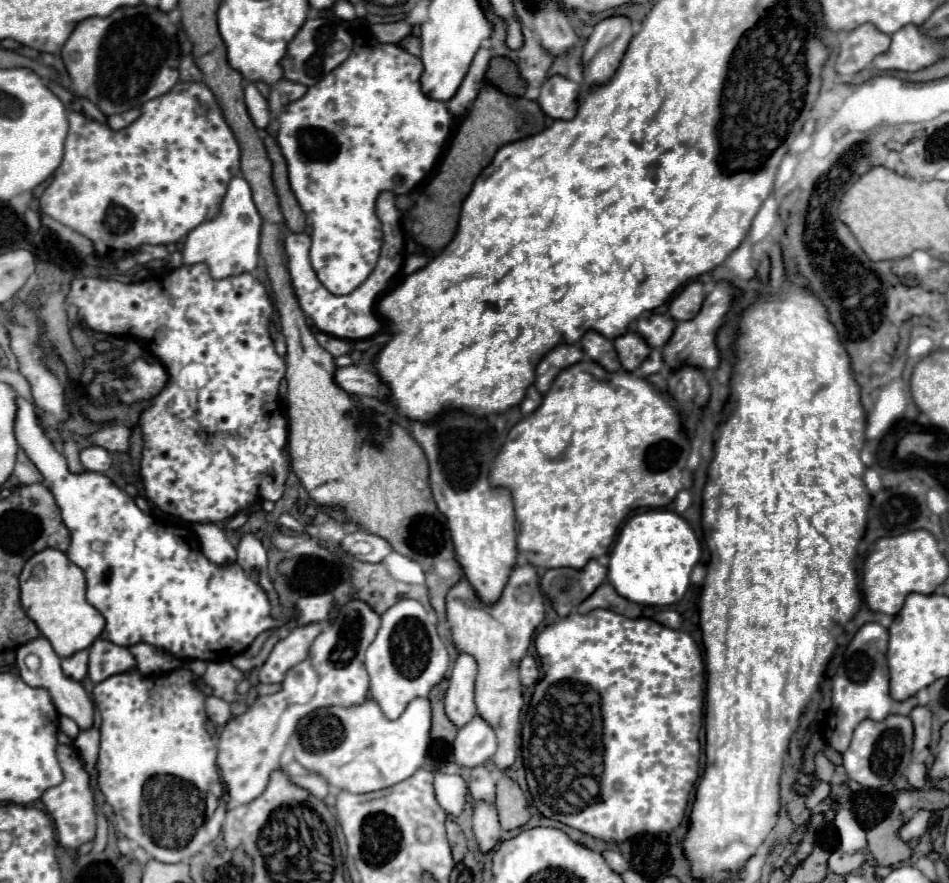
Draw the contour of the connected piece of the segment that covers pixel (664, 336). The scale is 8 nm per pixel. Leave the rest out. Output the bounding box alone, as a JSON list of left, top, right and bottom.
[636,313,674,347]

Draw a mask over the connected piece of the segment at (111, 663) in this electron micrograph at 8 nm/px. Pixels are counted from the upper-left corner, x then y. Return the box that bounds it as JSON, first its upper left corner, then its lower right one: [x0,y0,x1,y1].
[88,637,136,683]

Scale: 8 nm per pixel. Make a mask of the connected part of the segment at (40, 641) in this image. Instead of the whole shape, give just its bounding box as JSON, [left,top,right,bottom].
[16,637,94,729]

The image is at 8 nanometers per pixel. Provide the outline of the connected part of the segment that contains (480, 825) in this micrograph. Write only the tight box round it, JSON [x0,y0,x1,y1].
[472,801,502,851]

